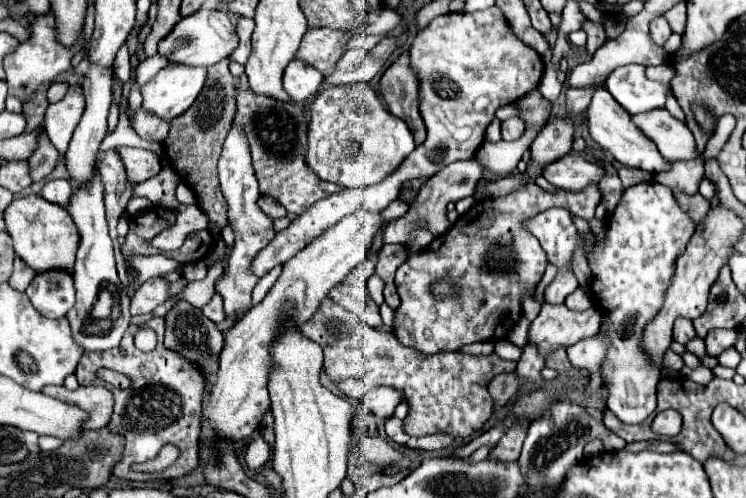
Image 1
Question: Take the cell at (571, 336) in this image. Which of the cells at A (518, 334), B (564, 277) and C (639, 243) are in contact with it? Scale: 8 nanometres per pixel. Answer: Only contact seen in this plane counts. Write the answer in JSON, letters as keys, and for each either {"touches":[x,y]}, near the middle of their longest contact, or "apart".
{"A":{"touches":[527,332]},"B":{"touches":[554,304]},"C":{"touches":[599,310]}}

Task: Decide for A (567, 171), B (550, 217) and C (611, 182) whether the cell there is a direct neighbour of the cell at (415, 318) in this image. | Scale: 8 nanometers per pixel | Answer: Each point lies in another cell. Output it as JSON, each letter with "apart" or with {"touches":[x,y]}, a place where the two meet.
{"A":{"touches":[578,190]},"B":{"touches":[535,236]},"C":{"touches":[599,199]}}

